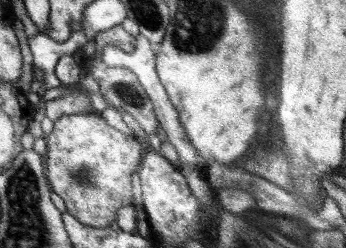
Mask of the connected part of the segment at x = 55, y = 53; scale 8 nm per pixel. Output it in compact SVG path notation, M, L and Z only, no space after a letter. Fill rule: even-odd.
M79 30L75 32L70 40L56 42L48 35L38 33L36 36L28 39L28 46L32 52L33 68L39 68L43 72L41 93L50 88L61 86L58 77L54 76L55 66L58 59L64 55L73 55L78 50L88 44L87 34Z

